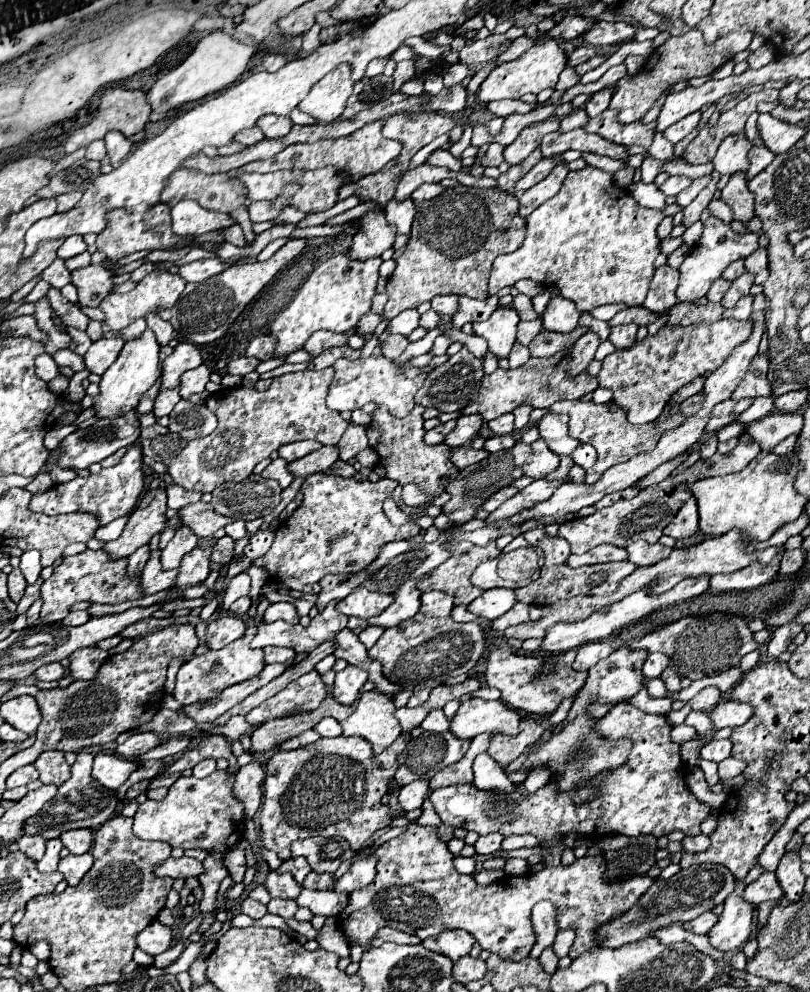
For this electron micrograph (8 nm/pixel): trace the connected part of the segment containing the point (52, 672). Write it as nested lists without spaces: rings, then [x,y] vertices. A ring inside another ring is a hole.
[[[48,663],[48,665],[44,665],[44,667],[40,667],[36,671],[36,677],[40,681],[60,681],[64,677],[64,673],[66,671],[64,671],[64,667],[60,663]]]

